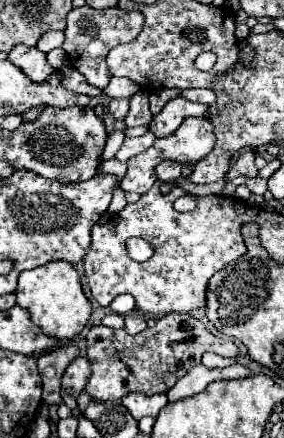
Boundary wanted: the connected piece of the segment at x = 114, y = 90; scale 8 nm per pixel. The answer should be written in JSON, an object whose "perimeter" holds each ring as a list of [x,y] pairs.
{"perimeter":[[[113,77],[111,79],[111,83],[107,85],[107,89],[105,89],[105,95],[109,95],[109,97],[131,97],[131,95],[135,95],[139,91],[139,85],[137,83],[133,83],[131,79],[125,79],[125,77]]]}

